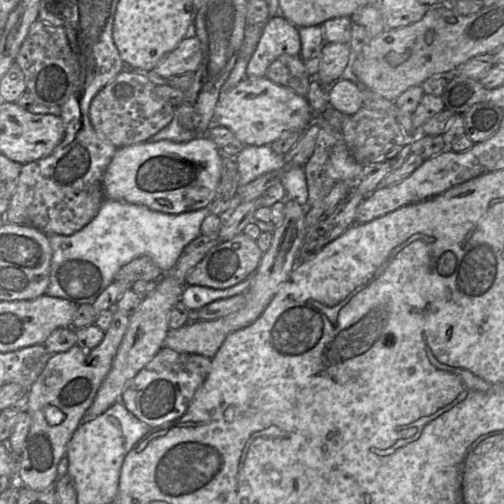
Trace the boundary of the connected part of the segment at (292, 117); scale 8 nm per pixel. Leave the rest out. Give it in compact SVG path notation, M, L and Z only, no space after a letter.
M245 77L227 92L220 90L213 122L230 129L246 146L270 145L288 131L304 131L314 112L305 97L268 78Z

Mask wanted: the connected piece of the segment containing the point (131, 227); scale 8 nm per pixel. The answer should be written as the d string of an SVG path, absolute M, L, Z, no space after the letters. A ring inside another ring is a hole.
M104 200L95 217L78 232L69 236L48 235L53 255L46 294L78 305L92 304L124 265L142 256L150 257L163 273L167 272L183 249L201 235L207 209L167 214L142 205Z

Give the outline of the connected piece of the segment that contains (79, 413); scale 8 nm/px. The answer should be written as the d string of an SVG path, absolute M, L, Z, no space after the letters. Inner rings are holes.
M116 307L110 310L113 312L113 319L99 345L92 349L83 349L75 345L66 352L51 355L45 368L29 389L23 406L31 416L31 425L24 450L18 457L18 474L22 486L38 491L54 487L58 479L59 461L66 455L69 441L84 421L84 416L109 373L128 329L130 317Z

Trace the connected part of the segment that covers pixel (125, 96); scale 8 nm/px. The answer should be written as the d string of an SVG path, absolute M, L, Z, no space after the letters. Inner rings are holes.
M123 69L91 102L89 117L97 134L121 148L146 142L165 128L173 120L176 107L156 95L156 85L157 80L151 74Z

